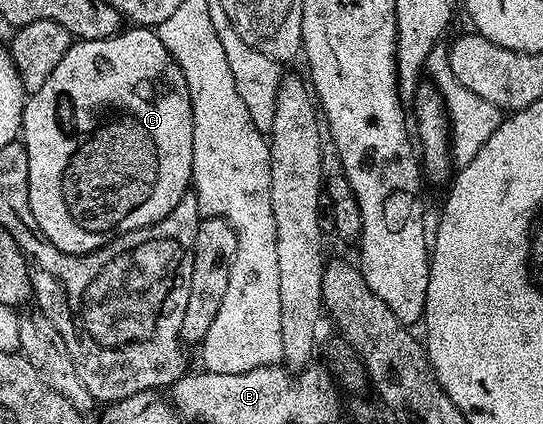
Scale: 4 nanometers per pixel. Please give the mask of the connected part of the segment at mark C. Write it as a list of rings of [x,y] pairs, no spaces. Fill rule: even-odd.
[[[130,25],[118,32],[117,35],[108,37],[107,39],[83,39],[81,41],[71,42],[68,53],[64,53],[64,57],[60,57],[60,65],[56,65],[56,69],[52,69],[52,77],[48,77],[48,81],[44,85],[40,85],[38,91],[33,92],[26,100],[26,108],[22,111],[22,129],[20,132],[20,142],[28,153],[28,205],[32,209],[32,217],[36,217],[36,225],[38,231],[52,245],[56,245],[56,249],[60,249],[69,255],[86,255],[89,251],[95,251],[104,246],[105,243],[115,239],[117,235],[123,235],[125,231],[135,231],[136,229],[144,229],[148,225],[152,225],[156,221],[160,221],[164,217],[168,217],[168,213],[172,213],[172,209],[176,209],[176,205],[180,201],[180,197],[184,197],[186,191],[192,187],[192,129],[194,122],[192,121],[192,105],[190,104],[190,94],[188,93],[188,85],[184,81],[184,73],[180,69],[180,65],[172,57],[172,53],[168,53],[168,49],[164,45],[164,41],[160,41],[157,30],[144,27],[141,25]]]

